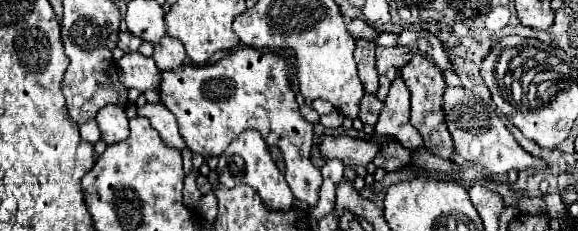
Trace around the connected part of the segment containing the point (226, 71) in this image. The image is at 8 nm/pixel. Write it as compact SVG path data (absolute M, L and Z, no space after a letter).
M242 48L236 52L226 54L222 60L210 66L180 66L176 70L162 72L160 82L160 100L162 104L176 116L180 136L188 148L204 158L220 156L244 130L252 128L258 130L260 136L268 146L278 146L284 154L286 162L286 182L296 200L302 200L312 210L318 202L318 190L322 184L320 170L310 162L310 148L312 148L312 124L300 116L294 92L292 92L292 60L284 54L276 54L270 50L256 50L256 48Z

